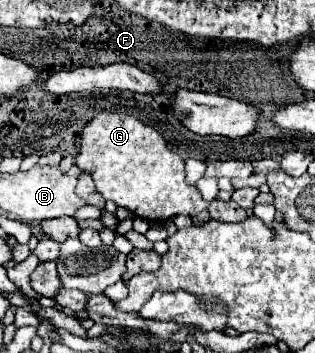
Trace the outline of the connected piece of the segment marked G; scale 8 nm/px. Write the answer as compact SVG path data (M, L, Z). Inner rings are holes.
M100 111L86 123L80 135L78 167L92 175L98 193L118 207L132 211L148 221L170 221L176 215L198 215L208 209L208 201L196 185L184 181L184 159L170 151L156 129L112 111Z

